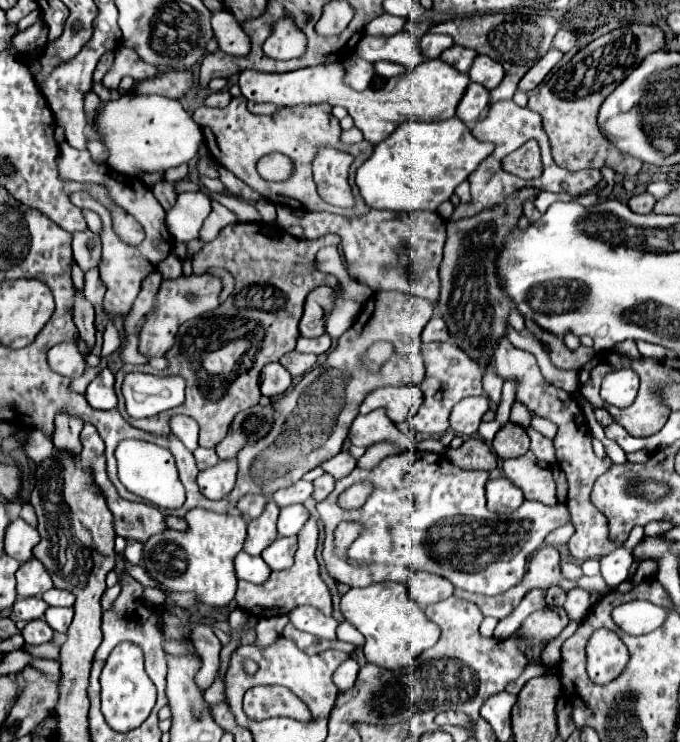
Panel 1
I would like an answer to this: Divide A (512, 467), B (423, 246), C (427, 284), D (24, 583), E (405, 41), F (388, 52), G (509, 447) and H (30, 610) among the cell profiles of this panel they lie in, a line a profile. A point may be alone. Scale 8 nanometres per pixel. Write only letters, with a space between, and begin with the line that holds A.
A
B C
D
E F
G
H

